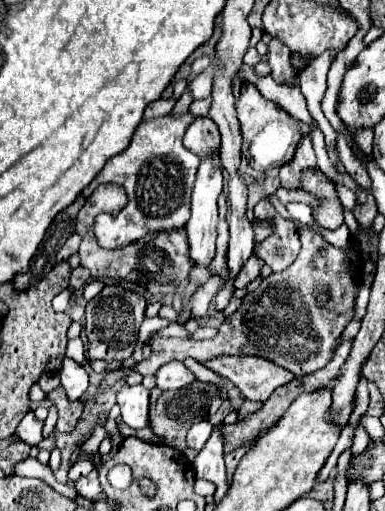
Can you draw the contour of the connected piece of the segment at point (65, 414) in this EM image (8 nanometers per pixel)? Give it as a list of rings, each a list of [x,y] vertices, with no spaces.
[[[65,390],[61,392],[51,392],[49,396],[53,396],[53,402],[57,404],[59,410],[59,420],[57,420],[57,432],[71,432],[75,428],[75,424],[79,422],[81,414],[83,414],[83,402],[75,400],[71,402],[65,394]]]

